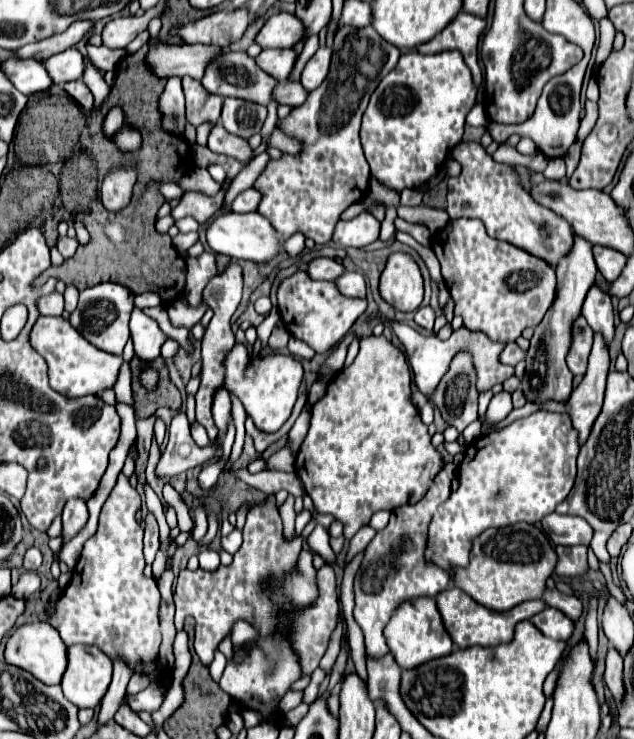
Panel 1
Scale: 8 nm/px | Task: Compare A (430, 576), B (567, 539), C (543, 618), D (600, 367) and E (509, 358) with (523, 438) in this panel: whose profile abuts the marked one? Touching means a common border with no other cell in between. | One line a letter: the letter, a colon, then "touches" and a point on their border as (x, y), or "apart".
A: touches (427, 539)
B: touches (546, 515)
C: apart
D: touches (574, 428)
E: apart

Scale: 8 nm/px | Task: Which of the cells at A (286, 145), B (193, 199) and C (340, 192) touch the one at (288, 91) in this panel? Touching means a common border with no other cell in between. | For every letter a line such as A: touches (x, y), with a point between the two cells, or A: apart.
A: apart
B: apart
C: touches (302, 102)

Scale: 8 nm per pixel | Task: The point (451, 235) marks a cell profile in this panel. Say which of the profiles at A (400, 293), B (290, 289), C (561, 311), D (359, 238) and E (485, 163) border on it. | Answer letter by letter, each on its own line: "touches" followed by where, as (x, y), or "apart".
A: apart
B: apart
C: touches (552, 300)
D: apart
E: touches (505, 241)

